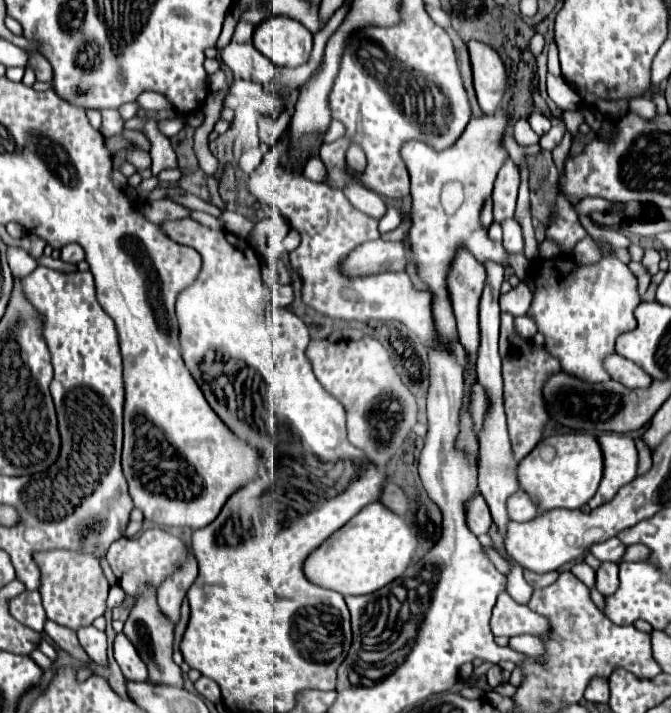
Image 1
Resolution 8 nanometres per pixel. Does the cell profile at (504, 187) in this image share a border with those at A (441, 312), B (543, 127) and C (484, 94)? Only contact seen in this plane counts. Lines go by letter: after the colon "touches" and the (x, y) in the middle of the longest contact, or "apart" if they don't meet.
A: touches (497, 175)
B: apart
C: apart

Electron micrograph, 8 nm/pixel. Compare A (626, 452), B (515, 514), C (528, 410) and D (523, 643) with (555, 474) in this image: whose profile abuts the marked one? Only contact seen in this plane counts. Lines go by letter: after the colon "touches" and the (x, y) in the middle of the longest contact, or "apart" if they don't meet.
A: touches (603, 469)
B: touches (531, 499)
C: touches (530, 452)
D: apart

